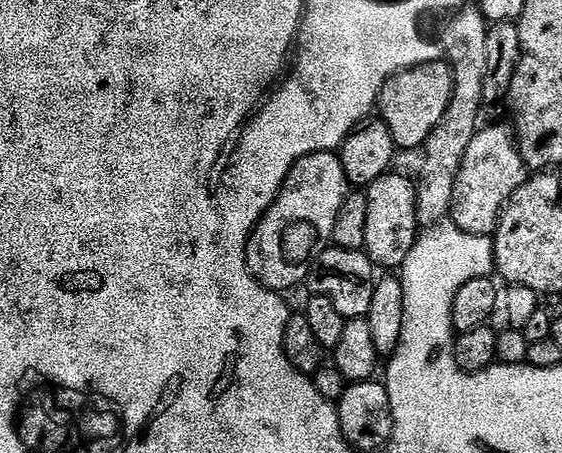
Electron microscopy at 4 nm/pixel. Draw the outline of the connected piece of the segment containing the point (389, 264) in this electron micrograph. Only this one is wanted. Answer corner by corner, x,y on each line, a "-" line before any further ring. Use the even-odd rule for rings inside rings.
388,172
365,187
369,216
365,220
365,244
363,250
376,267
391,272
402,267
403,261
415,247
416,238
420,237
421,227
417,220
417,196
415,182
403,174

